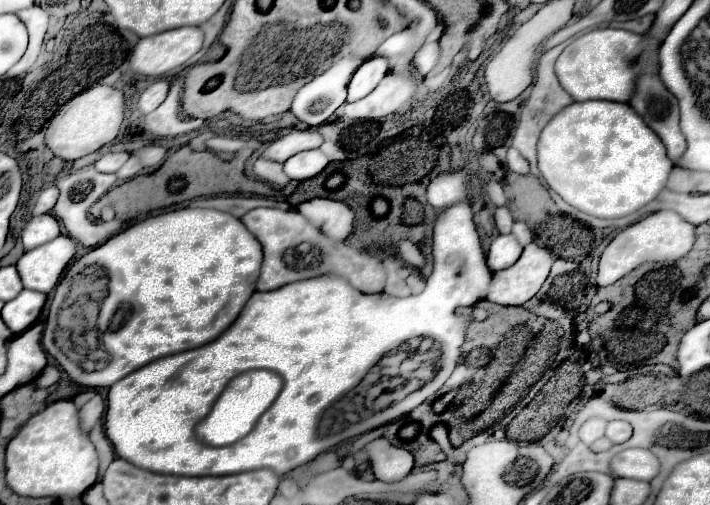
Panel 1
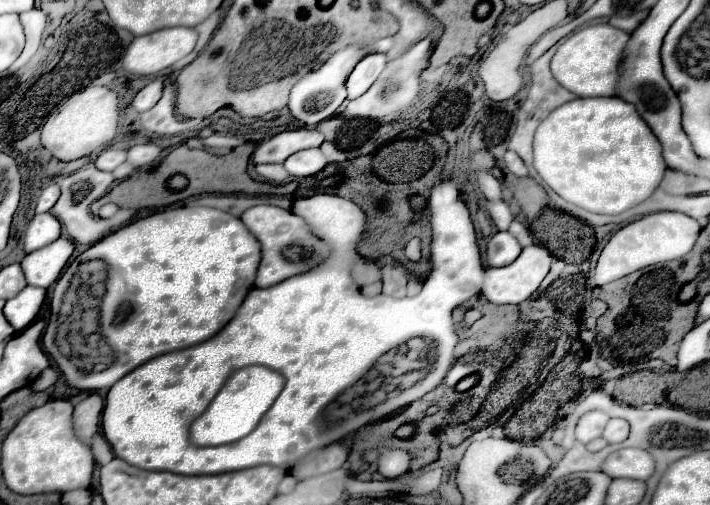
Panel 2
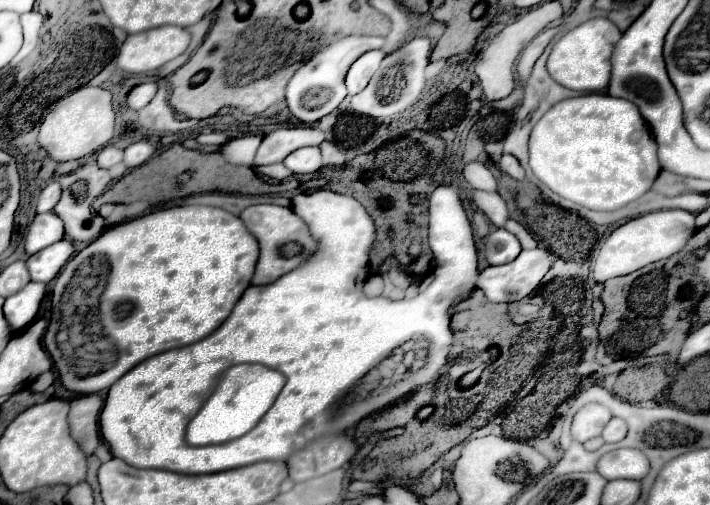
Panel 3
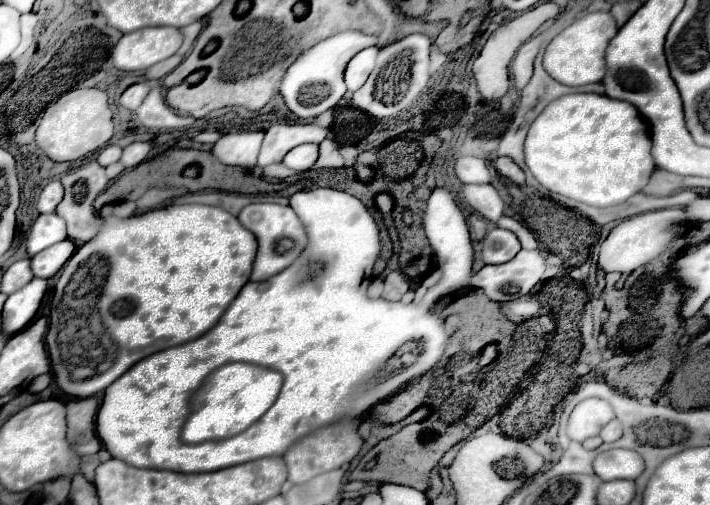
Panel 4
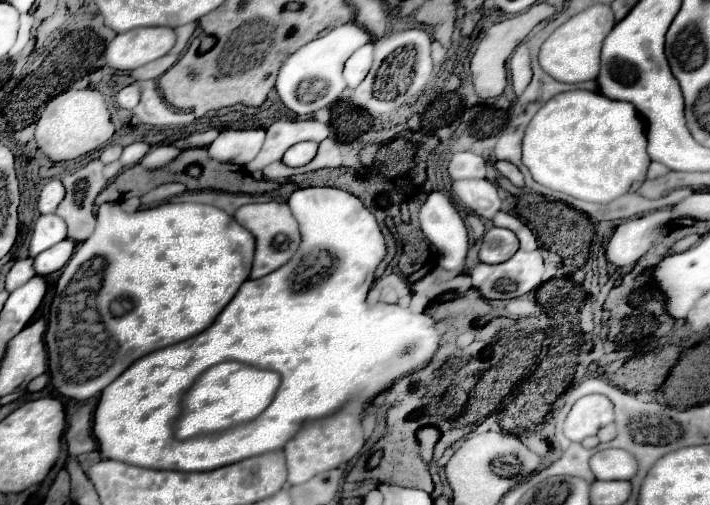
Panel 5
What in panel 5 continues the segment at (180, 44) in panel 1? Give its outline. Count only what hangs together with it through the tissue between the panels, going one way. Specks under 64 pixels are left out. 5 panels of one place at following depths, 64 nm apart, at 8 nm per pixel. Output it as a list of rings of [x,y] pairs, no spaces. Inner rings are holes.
[[[134,28],[116,34],[114,40],[106,44],[102,56],[110,68],[128,72],[164,56],[174,42],[176,34],[172,28]]]

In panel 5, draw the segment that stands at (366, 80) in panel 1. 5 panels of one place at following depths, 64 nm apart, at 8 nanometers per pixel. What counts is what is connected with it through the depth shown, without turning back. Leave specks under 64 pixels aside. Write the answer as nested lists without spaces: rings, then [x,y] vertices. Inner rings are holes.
[[[364,44],[346,60],[346,66],[344,66],[346,84],[350,88],[356,88],[360,84],[360,80],[368,74],[370,66],[372,66],[372,46]]]

